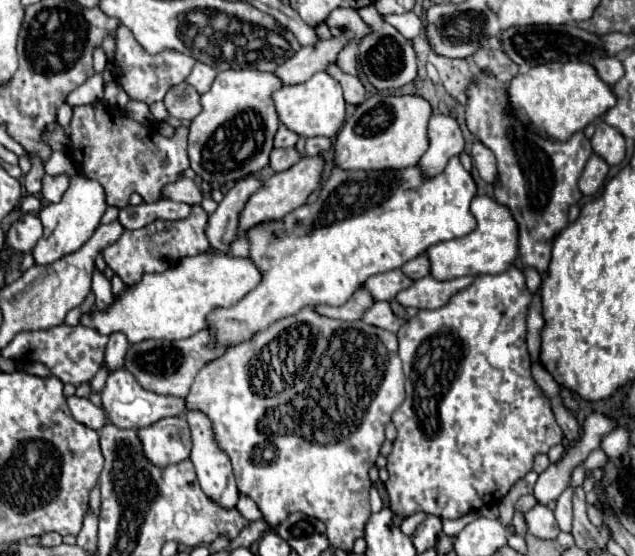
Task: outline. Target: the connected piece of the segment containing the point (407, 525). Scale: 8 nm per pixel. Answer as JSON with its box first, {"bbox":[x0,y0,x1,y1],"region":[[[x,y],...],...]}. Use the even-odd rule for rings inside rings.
{"bbox":[401,512,425,538],"region":[[[419,512],[419,514],[413,514],[413,516],[405,518],[405,520],[403,520],[403,524],[401,524],[401,532],[403,532],[405,536],[413,538],[413,536],[415,536],[415,528],[417,528],[417,526],[419,526],[419,522],[423,522],[423,520],[425,520],[425,514],[423,514],[423,512]]]}

